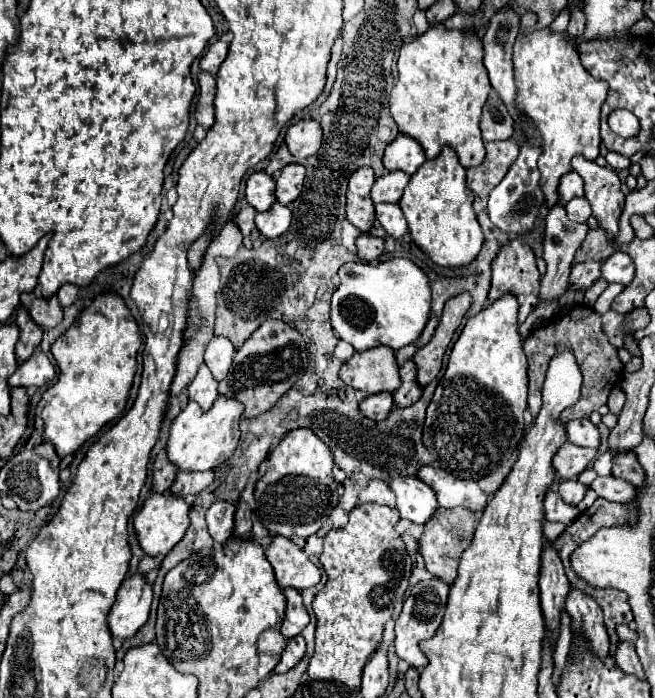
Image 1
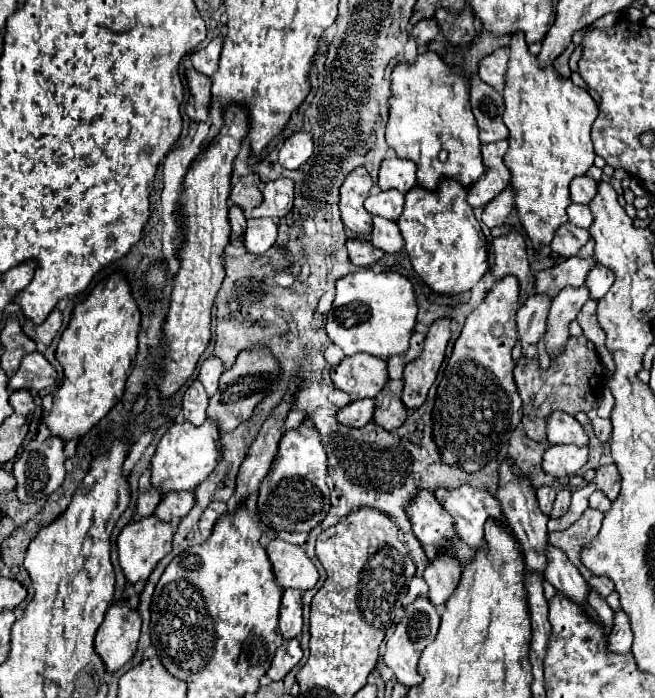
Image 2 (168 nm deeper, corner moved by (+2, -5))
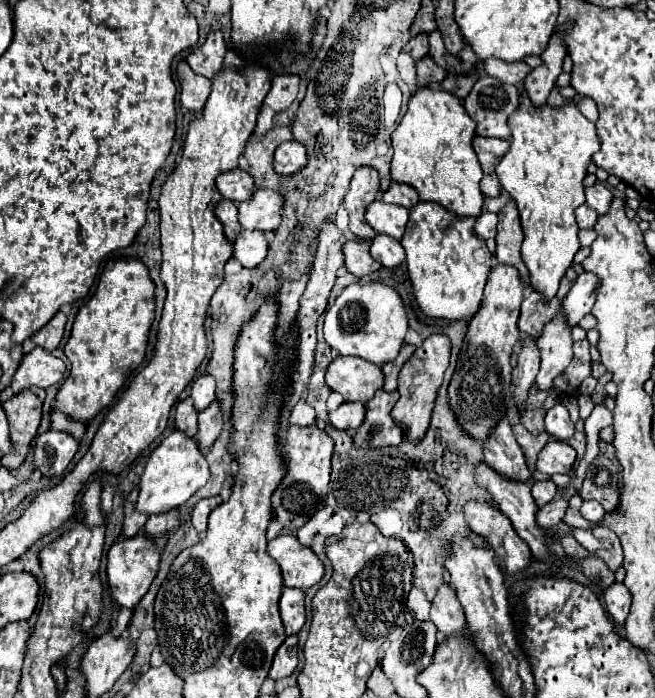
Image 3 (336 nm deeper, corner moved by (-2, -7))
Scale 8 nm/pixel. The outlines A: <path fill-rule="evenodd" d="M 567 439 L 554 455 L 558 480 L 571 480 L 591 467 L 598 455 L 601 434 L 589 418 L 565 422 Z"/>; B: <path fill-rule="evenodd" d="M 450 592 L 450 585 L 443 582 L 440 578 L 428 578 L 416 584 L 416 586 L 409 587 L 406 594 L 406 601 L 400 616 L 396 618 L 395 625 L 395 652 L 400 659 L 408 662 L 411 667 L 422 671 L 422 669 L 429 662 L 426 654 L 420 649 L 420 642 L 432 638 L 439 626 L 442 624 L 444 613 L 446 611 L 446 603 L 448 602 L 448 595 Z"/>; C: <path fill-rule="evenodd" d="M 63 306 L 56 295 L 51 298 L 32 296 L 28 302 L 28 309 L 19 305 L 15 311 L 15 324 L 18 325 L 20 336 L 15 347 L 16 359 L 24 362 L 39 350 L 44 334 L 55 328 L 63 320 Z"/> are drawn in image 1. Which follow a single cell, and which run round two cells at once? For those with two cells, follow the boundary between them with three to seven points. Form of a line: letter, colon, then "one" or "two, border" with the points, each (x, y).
A: two, border (569, 440), (575, 445), (594, 447), (596, 449)
B: one
C: two, border (27, 310), (30, 318), (45, 330)

